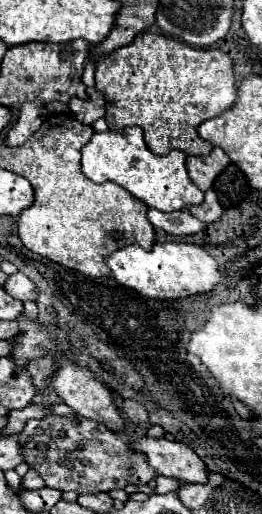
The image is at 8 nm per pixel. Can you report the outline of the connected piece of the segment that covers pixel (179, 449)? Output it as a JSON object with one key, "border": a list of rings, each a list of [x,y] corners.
{"border":[[[142,437],[138,443],[134,443],[134,449],[144,453],[156,473],[164,477],[176,477],[186,483],[208,481],[208,469],[204,461],[186,443]]]}

